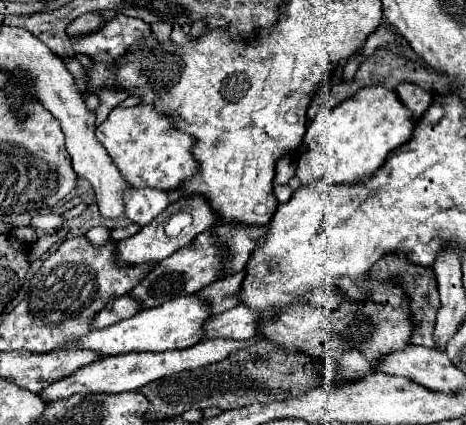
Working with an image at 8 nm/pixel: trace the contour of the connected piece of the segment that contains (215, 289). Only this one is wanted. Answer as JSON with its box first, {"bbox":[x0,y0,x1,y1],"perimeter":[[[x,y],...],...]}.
{"bbox":[198,271,246,315],"perimeter":[[[246,271],[232,273],[220,281],[214,281],[212,285],[204,287],[202,291],[198,291],[198,297],[208,301],[212,315],[220,315],[226,309],[240,305],[240,289],[242,289],[244,277],[246,277]]]}

